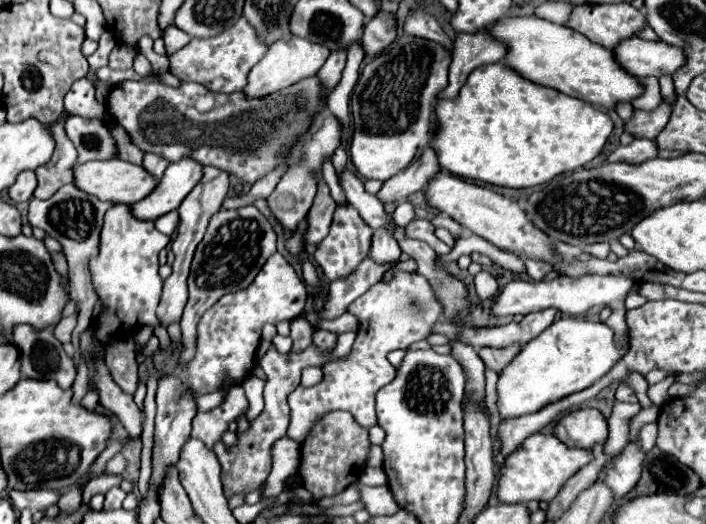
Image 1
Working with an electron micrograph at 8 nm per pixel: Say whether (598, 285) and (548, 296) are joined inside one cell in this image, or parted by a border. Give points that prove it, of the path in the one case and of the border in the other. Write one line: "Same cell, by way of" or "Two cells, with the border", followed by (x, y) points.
Same cell, by way of (572, 294)

